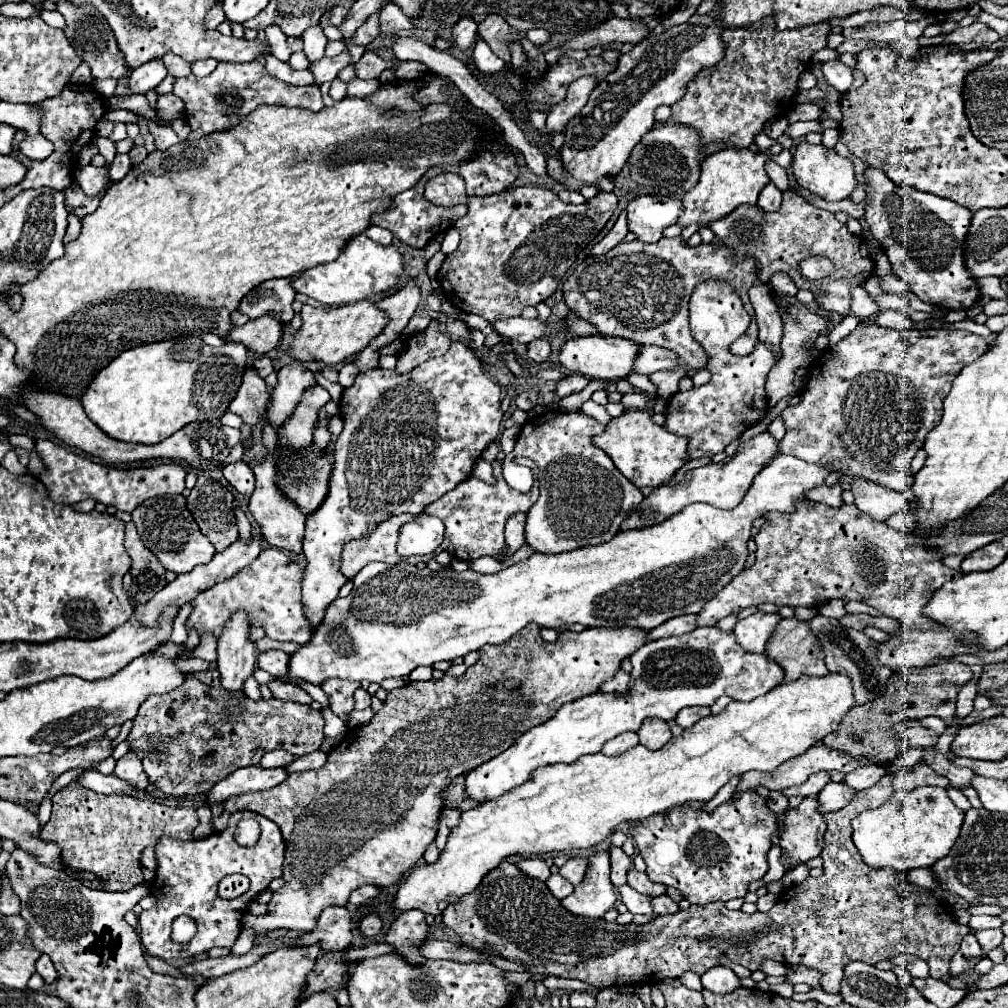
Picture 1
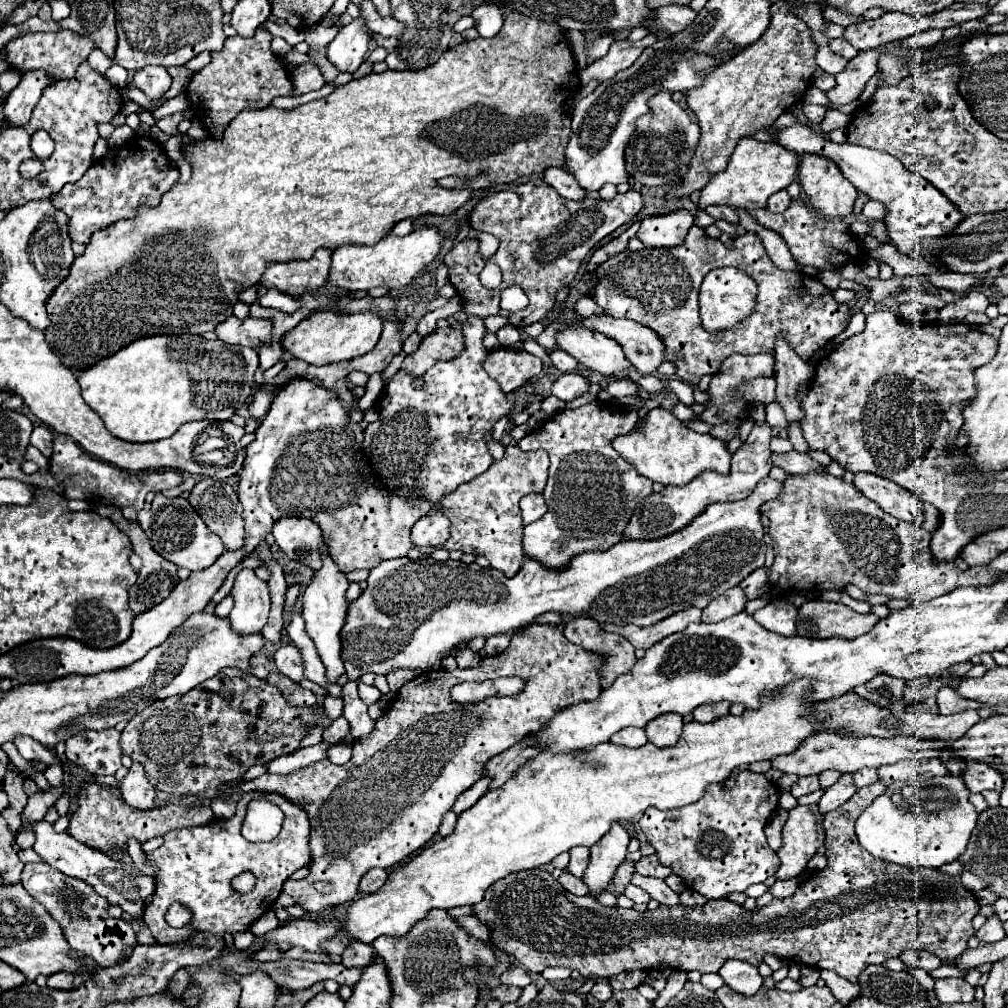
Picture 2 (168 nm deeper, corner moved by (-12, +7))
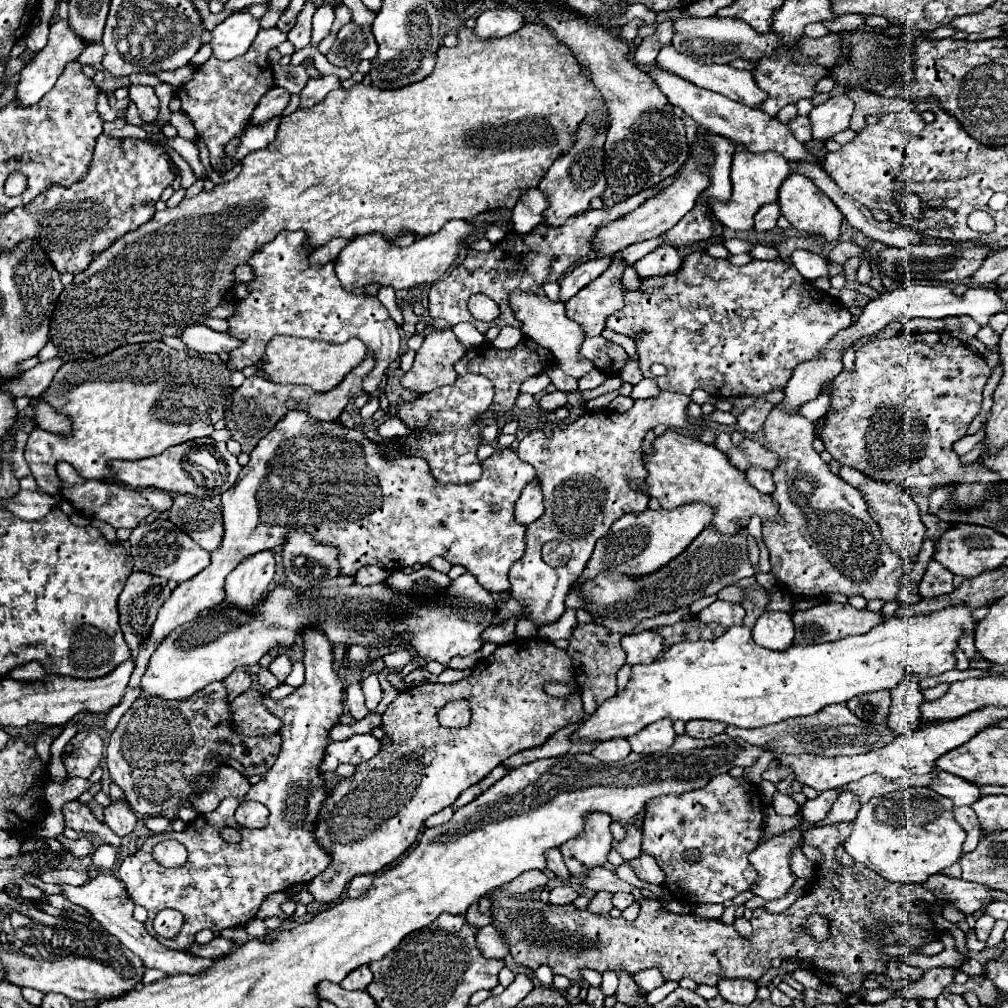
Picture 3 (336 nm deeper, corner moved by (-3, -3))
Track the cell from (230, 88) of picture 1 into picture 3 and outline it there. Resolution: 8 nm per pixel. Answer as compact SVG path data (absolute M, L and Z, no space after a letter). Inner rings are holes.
M278 28L260 30L246 54L228 62L222 62L210 56L208 62L196 68L194 78L188 84L180 86L176 92L182 102L182 112L190 116L198 136L206 142L206 148L210 152L210 162L220 176L228 172L224 166L224 144L246 128L246 124L250 122L252 110L256 108L260 98L274 86L272 66L268 62L268 50L276 48L284 40L286 40L286 34Z

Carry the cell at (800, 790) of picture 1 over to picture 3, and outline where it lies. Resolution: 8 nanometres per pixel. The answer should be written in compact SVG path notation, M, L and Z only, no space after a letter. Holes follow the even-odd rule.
M780 792L774 794L772 806L774 806L776 814L780 814L780 816L794 816L794 814L798 812L798 808L800 808L792 796L788 796L788 794L780 794Z

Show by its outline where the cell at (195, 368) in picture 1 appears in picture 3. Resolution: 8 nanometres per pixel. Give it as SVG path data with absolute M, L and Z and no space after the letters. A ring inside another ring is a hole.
M150 342L148 346L152 348L140 348L140 344L130 344L124 348L116 348L116 352L110 352L108 356L96 360L62 364L62 368L56 372L44 396L56 410L70 414L72 436L62 438L44 432L40 428L34 428L24 448L26 462L30 464L32 476L36 478L40 490L44 490L46 494L58 492L60 480L54 470L58 460L68 460L76 468L76 472L86 480L92 478L106 480L112 478L112 472L108 468L110 460L140 460L156 456L164 452L168 446L196 438L206 438L214 432L214 424L220 418L224 418L224 410L218 410L216 406L220 406L220 402L224 404L228 396L232 396L230 370L226 362L222 362L218 354L200 358L196 352L184 352L184 356L180 356L180 352L176 352L174 348L172 352L164 352L162 342Z

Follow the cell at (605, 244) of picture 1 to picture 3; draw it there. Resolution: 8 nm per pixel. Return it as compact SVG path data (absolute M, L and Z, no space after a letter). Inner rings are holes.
M612 258L608 260L586 260L582 264L578 264L562 282L560 282L560 300L566 302L570 300L570 296L574 296L580 288L584 288L586 284L590 284L592 280L596 280L596 276L600 276L608 264L612 262Z

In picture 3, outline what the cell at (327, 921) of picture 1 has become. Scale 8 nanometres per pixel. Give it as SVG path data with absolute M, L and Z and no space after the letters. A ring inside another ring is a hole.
M364 964L364 966L352 970L352 972L340 982L340 986L346 988L346 990L366 990L366 986L368 986L370 982L372 982L372 972L370 972L370 968Z

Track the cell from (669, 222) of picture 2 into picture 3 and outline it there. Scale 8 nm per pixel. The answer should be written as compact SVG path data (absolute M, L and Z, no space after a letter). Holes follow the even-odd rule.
M660 244L660 248L652 250L648 256L640 258L634 268L638 272L638 276L646 278L646 276L664 276L668 272L676 272L682 264L682 258L678 256L676 248L672 248L670 244Z

